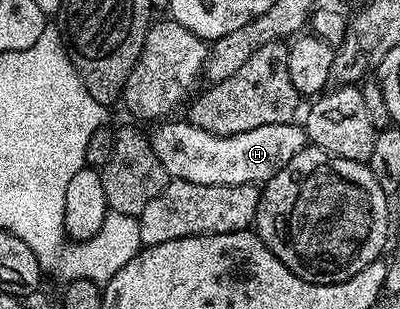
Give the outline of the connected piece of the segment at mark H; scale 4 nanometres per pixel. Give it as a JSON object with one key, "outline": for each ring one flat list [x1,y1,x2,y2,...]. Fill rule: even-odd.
{"outline":[[162,122,157,125,158,128,152,132,150,136,150,144,154,147,156,158,160,158,160,162,164,166,167,177,183,180,184,182,196,182,204,186,240,186,241,184,253,184,261,186,277,174,284,166,288,166,288,162,292,162,292,158,296,158,296,154,300,149,307,147,306,130,301,123,291,122,288,124,277,124,276,126,256,126,256,130,244,130,244,134,232,134,231,136,217,136,208,130,200,130,194,124,183,122,183,124,166,124,170,122]]}

